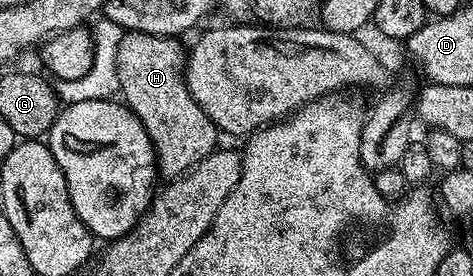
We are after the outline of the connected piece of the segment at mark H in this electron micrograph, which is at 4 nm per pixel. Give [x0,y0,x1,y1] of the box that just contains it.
[118,33,218,180]

